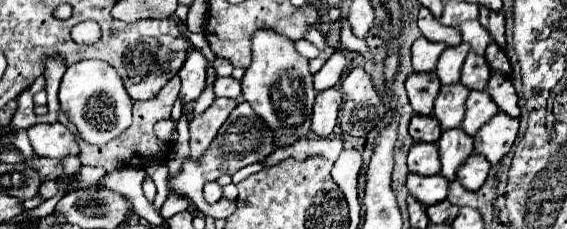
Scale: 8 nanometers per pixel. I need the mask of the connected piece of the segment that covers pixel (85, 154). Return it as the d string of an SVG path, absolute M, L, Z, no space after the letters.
M173 76L173 78L163 86L163 90L159 90L159 94L157 94L155 98L151 98L151 100L137 100L137 102L133 104L133 124L131 124L119 138L111 140L111 142L105 144L105 146L91 146L91 144L87 144L85 140L81 140L79 132L77 132L75 126L65 118L63 112L59 114L59 122L61 122L63 126L67 126L67 128L73 132L75 140L79 142L79 156L77 156L77 158L79 158L81 164L85 164L85 166L101 166L101 168L107 170L107 174L111 174L111 172L117 170L117 168L127 168L127 166L143 168L143 166L151 166L151 164L161 164L161 162L165 162L165 158L167 158L167 154L169 154L169 150L171 150L171 144L159 140L159 138L153 134L153 124L159 122L159 120L169 118L171 108L173 108L173 102L175 102L175 98L177 98L177 94L179 94L179 88L181 88L181 80L179 80L177 76Z

